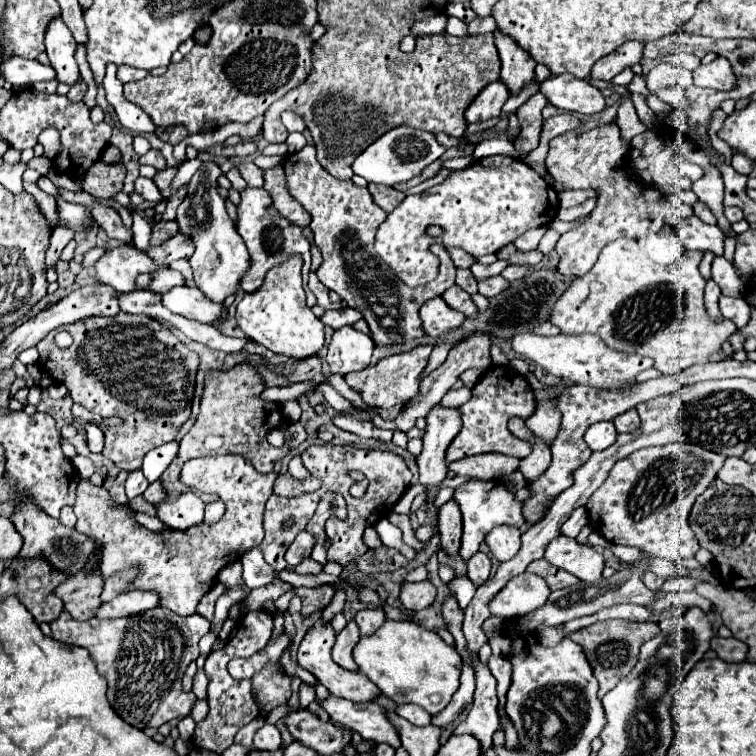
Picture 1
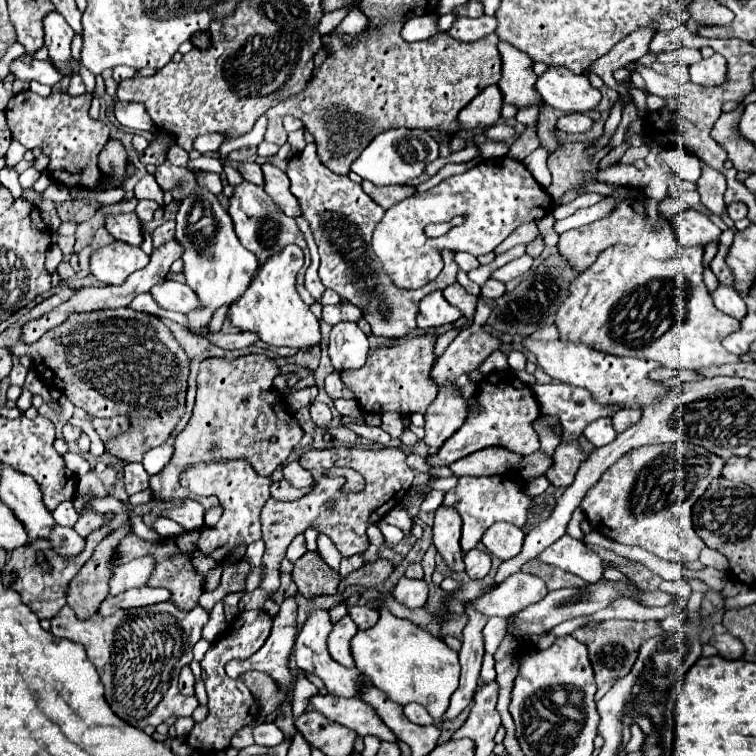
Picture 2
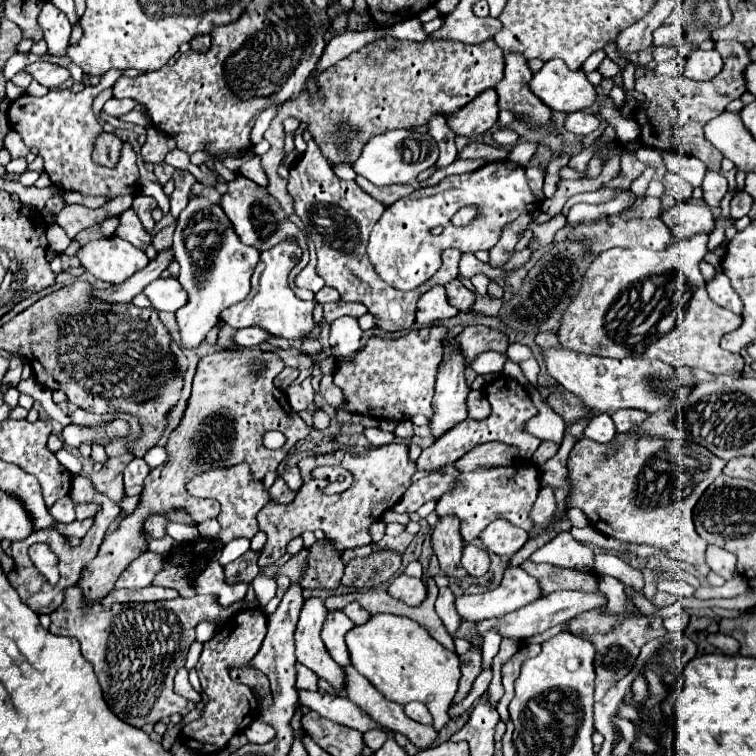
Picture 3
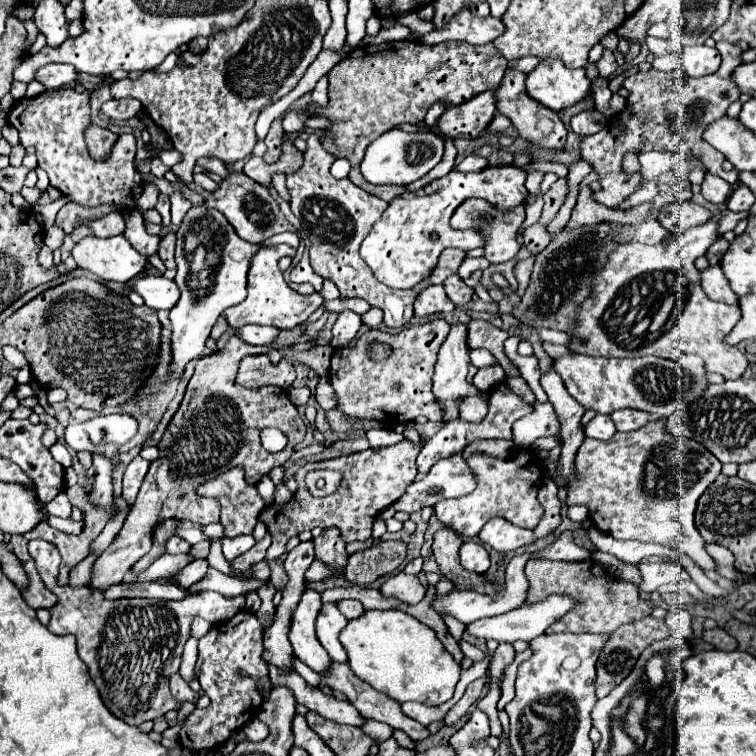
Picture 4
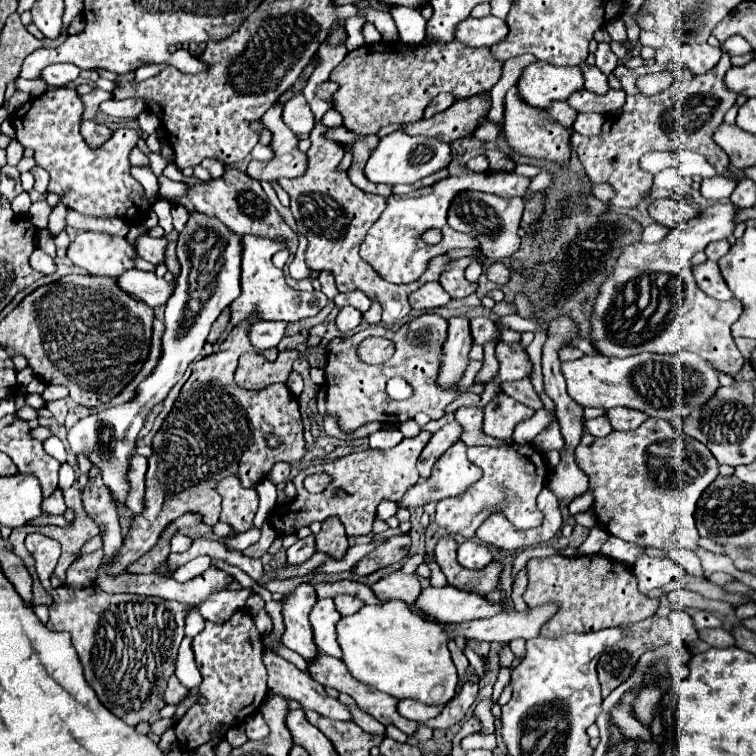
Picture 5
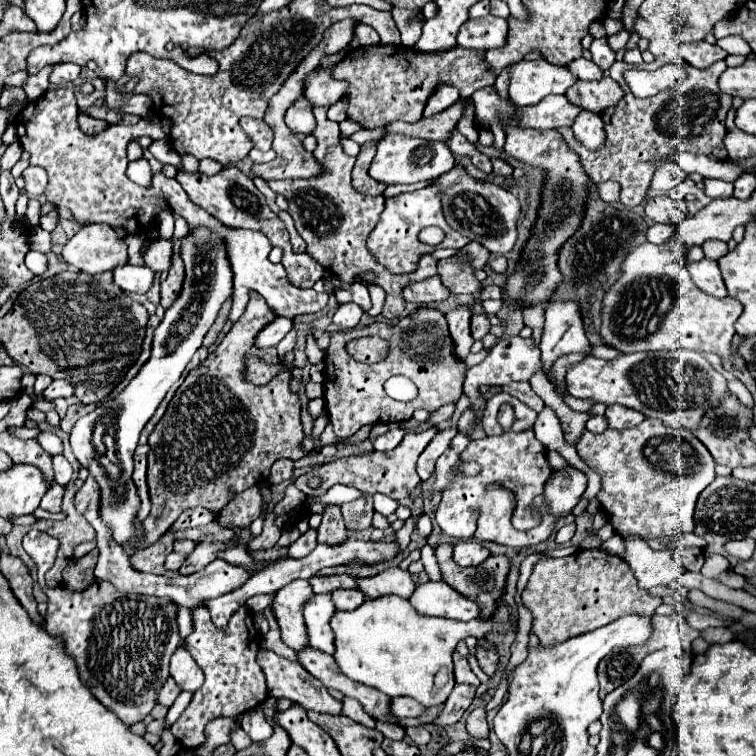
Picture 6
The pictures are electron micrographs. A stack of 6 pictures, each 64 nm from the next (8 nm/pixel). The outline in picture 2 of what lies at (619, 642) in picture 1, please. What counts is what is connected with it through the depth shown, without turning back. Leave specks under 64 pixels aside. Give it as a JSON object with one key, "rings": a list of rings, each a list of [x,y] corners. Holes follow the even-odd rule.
{"rings":[[[606,620],[596,630],[578,628],[578,630],[572,632],[572,636],[578,642],[586,644],[588,650],[590,650],[590,662],[592,662],[592,668],[594,668],[594,674],[596,674],[596,684],[598,684],[596,700],[600,700],[616,680],[624,678],[632,670],[632,666],[634,666],[634,662],[638,658],[638,650],[644,644],[644,640],[648,640],[652,636],[658,636],[662,632],[664,630],[662,630],[662,626],[660,626],[658,620],[648,620],[648,622],[636,622],[636,620]]]}

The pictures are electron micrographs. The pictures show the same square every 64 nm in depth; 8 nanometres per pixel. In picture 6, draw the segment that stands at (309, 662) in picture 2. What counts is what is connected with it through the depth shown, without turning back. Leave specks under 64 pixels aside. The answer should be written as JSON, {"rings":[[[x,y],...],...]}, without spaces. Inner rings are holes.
{"rings":[[[292,580],[284,588],[280,588],[272,598],[270,608],[280,626],[282,642],[292,650],[304,648],[304,644],[308,644],[304,632],[304,618],[300,616],[300,608],[304,600],[308,600],[308,596],[312,596],[312,588],[308,580]]]}

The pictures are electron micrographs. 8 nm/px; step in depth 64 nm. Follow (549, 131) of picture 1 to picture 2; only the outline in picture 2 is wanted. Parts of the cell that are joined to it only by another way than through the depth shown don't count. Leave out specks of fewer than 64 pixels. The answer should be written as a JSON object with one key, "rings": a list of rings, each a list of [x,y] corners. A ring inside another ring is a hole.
{"rings":[[[572,112],[572,114],[566,114],[562,118],[558,118],[556,122],[558,130],[564,130],[564,132],[588,132],[592,130],[594,126],[594,120],[586,114],[578,114],[578,112]]]}

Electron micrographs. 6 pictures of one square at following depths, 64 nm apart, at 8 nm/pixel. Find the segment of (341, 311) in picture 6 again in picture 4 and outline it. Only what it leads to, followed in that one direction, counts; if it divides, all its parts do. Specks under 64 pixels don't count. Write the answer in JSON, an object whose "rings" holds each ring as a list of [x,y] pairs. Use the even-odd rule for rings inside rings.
{"rings":[[[352,310],[340,312],[338,320],[336,320],[334,328],[332,328],[332,334],[334,334],[332,346],[342,348],[342,346],[354,342],[356,336],[358,336],[360,326],[362,326],[362,320],[360,320],[360,316],[356,312],[352,312]]]}

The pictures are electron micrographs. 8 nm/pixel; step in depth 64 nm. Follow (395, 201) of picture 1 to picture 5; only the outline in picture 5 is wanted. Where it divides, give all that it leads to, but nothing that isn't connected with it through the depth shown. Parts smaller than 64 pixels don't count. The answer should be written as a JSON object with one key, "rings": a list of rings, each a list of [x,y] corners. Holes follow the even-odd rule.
{"rings":[[[454,40],[452,44],[444,44],[444,48],[424,48],[424,44],[406,46],[402,42],[378,42],[372,46],[364,44],[358,50],[348,52],[346,58],[332,70],[330,80],[340,84],[334,108],[344,116],[344,126],[352,132],[366,134],[364,140],[352,144],[354,160],[348,168],[352,184],[358,186],[362,192],[388,198],[390,186],[374,184],[364,176],[364,166],[376,142],[374,134],[388,124],[418,122],[424,114],[424,108],[440,92],[452,92],[456,100],[488,92],[498,82],[500,72],[502,62],[492,60],[488,48],[468,48],[458,40]]]}

